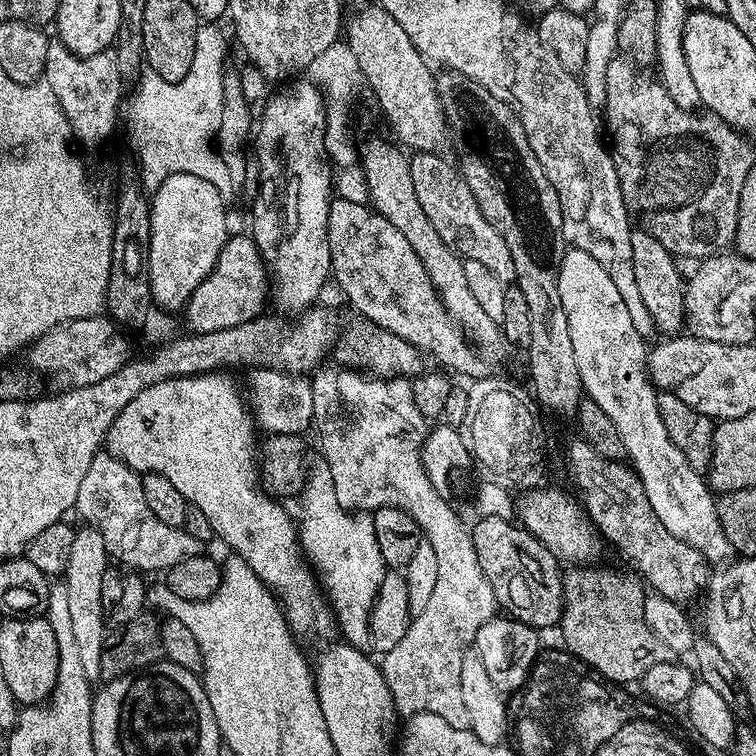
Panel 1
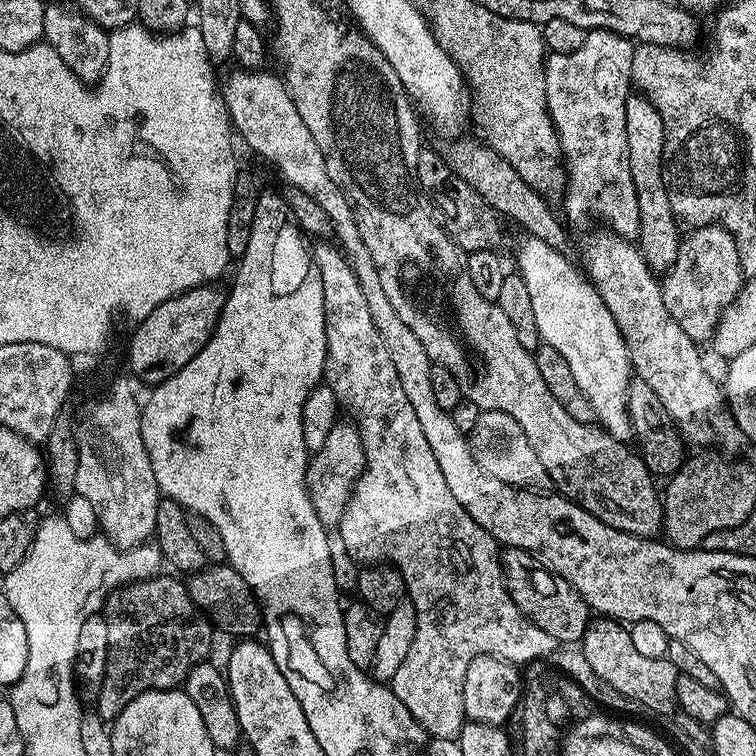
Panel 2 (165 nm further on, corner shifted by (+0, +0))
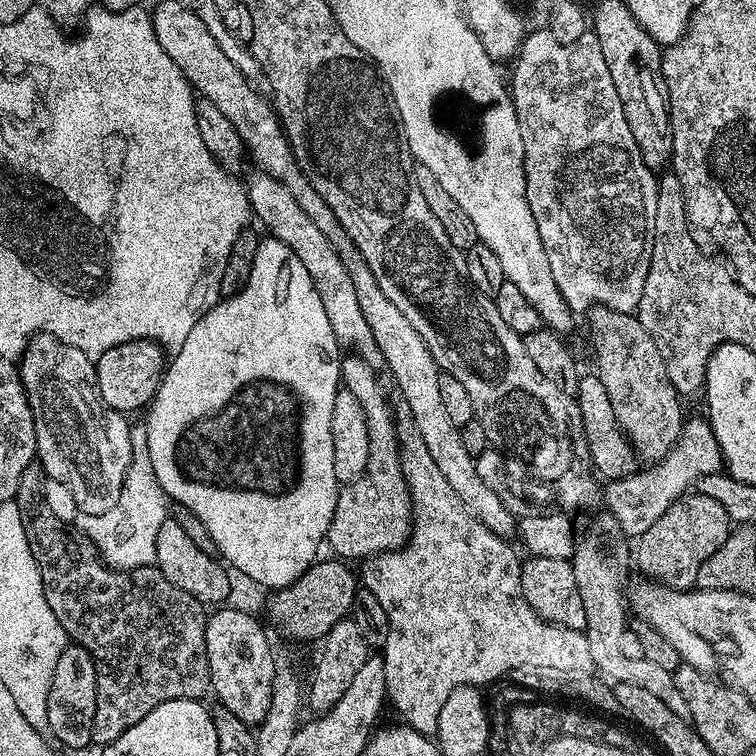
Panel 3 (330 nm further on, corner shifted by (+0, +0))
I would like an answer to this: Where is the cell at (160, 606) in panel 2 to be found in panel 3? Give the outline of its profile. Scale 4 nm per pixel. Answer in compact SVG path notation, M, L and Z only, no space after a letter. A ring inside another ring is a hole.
M36 462L28 464L26 468L28 472L22 470L22 478L18 482L15 502L18 514L22 514L26 542L30 542L30 554L34 554L34 562L42 574L46 602L50 602L50 610L54 610L54 618L58 618L69 641L82 645L94 658L96 709L92 744L112 744L122 734L126 734L130 726L146 718L150 710L162 706L162 702L203 701L204 695L209 695L212 687L210 662L206 654L206 622L209 613L205 605L200 604L198 598L190 598L186 590L178 590L178 586L165 578L159 568L110 568L83 531L72 526L66 532L52 528L52 520L44 520L48 512L44 512L44 506L40 508L43 502L36 504L36 500L32 500L32 488L36 488L36 484L44 485L44 469ZM56 556L72 556L72 560L64 560L64 568L68 568L72 576L80 576L72 588L60 588L60 600L56 600Z

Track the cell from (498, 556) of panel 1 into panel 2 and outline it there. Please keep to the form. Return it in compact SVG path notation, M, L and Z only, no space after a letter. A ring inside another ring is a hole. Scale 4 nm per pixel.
M505 547L502 552L504 584L508 587L514 606L530 624L537 624L546 634L550 634L561 645L579 645L590 623L588 603L566 582L549 568L545 568L532 553L521 548Z

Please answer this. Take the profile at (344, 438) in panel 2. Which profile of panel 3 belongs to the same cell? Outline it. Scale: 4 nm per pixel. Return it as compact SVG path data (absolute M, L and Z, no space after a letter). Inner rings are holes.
M348 354L340 361L342 387L350 390L366 414L370 454L364 473L353 484L345 484L336 496L334 518L328 527L327 547L332 547L341 561L363 562L382 552L396 552L412 533L412 499L400 465L400 442L396 438L393 405L384 397L384 388L376 377L377 369L362 357Z

